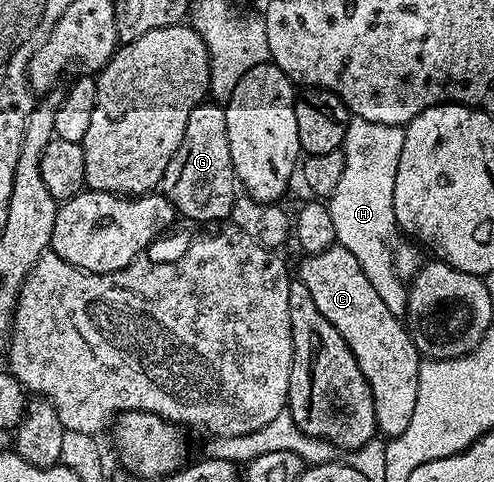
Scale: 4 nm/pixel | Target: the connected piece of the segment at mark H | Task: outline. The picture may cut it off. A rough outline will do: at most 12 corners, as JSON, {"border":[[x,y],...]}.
{"border":[[350,116],[343,175],[327,206],[391,315],[402,126]]}

